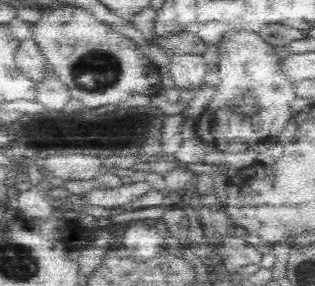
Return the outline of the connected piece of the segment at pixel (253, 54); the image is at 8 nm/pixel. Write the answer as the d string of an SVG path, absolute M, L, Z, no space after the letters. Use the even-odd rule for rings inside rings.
M233 33L218 47L221 56L217 74L218 84L209 107L195 120L197 137L201 139L207 153L222 151L239 153L249 151L267 140L278 139L287 122L295 117L291 103L298 98L297 81L286 73L286 60L257 33ZM246 100L255 100L257 111L245 112Z

